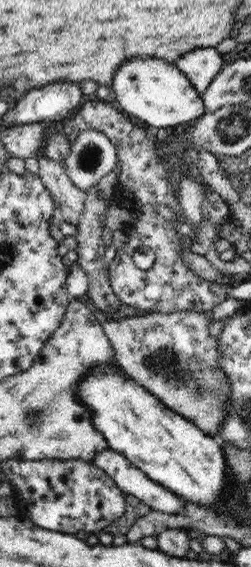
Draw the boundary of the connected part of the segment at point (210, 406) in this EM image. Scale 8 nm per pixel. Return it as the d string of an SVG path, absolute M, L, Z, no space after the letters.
M149 312L118 320L103 319L101 324L114 348L116 361L130 378L209 436L219 433L228 411L230 386L219 368L218 340L210 337L208 329L212 323L208 314Z

